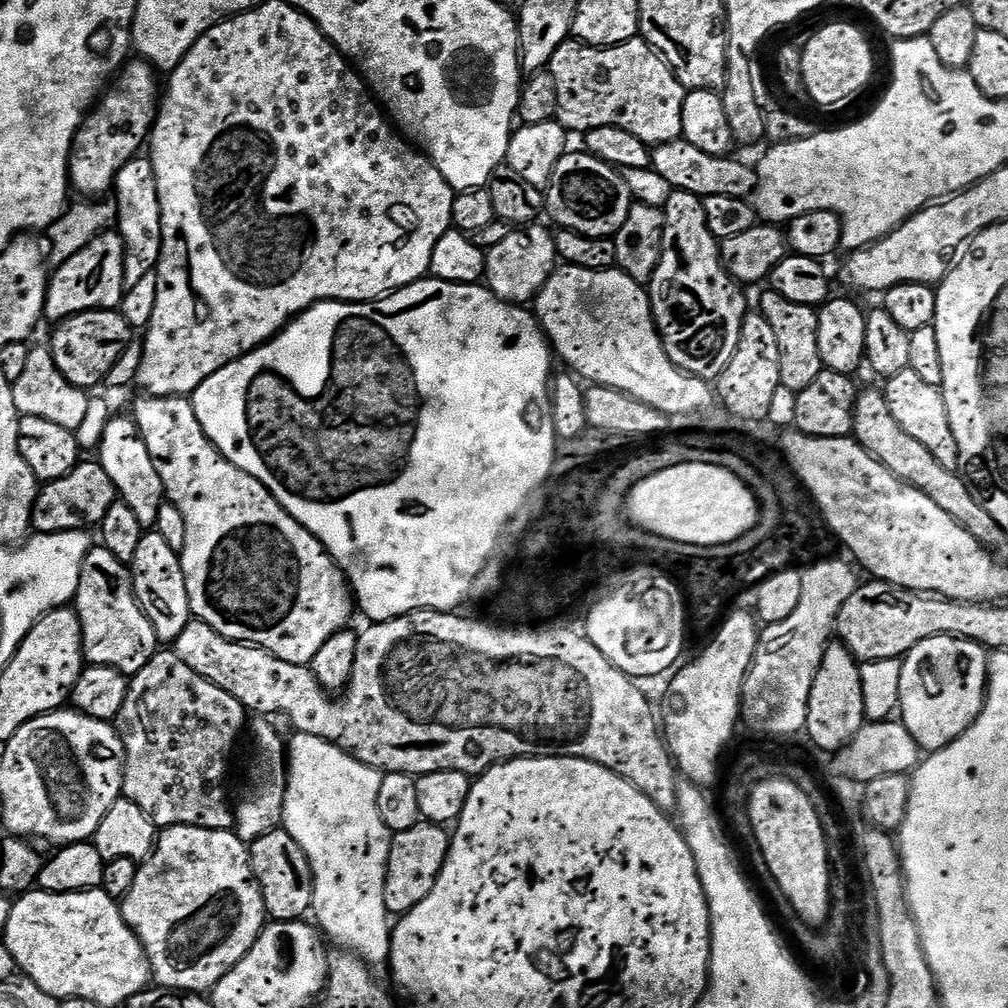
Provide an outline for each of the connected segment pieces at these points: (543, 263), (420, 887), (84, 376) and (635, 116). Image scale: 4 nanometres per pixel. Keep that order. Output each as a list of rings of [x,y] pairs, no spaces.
[[[520,226],[509,231],[498,246],[487,249],[484,262],[487,287],[499,300],[506,300],[517,306],[535,301],[544,283],[552,277],[558,267],[556,237],[540,226]]]
[[[427,822],[415,824],[410,826],[410,830],[393,835],[384,887],[389,914],[396,918],[403,916],[405,912],[414,910],[414,906],[418,906],[430,890],[434,890],[434,882],[438,882],[438,874],[446,862],[449,839],[449,833],[441,825]]]
[[[97,310],[94,312],[83,312],[77,316],[71,316],[69,320],[59,321],[55,325],[56,333],[52,336],[50,351],[58,370],[76,388],[85,390],[96,390],[99,384],[103,385],[110,374],[110,366],[122,358],[122,350],[126,350],[128,344],[133,343],[134,329],[126,322],[126,318],[116,310]]]
[[[569,38],[562,46],[558,46],[558,50],[552,55],[550,71],[556,91],[558,119],[569,133],[583,134],[598,126],[614,126],[634,134],[634,138],[649,146],[679,140],[684,135],[684,84],[676,77],[676,71],[668,65],[668,61],[642,38],[627,40],[609,48],[597,48],[594,44]]]

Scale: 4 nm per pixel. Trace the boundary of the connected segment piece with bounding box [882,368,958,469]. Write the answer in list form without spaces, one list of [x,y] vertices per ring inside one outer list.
[[[909,368],[902,370],[902,374],[887,377],[885,384],[888,385],[883,385],[882,391],[890,406],[890,414],[894,414],[894,422],[898,422],[910,438],[922,442],[922,446],[926,446],[926,450],[942,462],[942,466],[955,469],[958,465],[958,442],[954,442],[954,430],[950,430],[943,391],[922,382],[922,378],[918,378],[918,374]]]

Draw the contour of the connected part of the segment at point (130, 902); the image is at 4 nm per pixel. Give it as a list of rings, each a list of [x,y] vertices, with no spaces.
[[[170,826],[163,829],[157,835],[156,847],[153,848],[151,856],[143,861],[136,869],[134,886],[122,898],[120,912],[126,918],[126,922],[134,930],[134,934],[142,942],[144,953],[148,955],[148,965],[152,968],[152,980],[159,987],[174,988],[178,992],[199,992],[201,994],[211,993],[216,983],[225,976],[254,946],[254,942],[260,936],[260,932],[266,927],[266,913],[264,910],[264,899],[260,883],[252,872],[252,854],[249,845],[236,835],[235,831],[223,828],[222,830],[210,830],[202,826]]]

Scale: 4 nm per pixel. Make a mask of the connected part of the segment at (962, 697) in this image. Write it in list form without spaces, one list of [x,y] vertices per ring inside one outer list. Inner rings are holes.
[[[957,636],[926,638],[903,657],[898,716],[921,753],[950,746],[980,717],[988,691],[988,658],[984,645]]]

